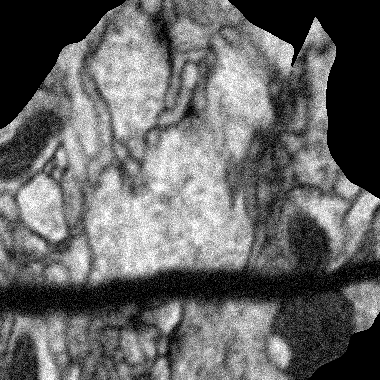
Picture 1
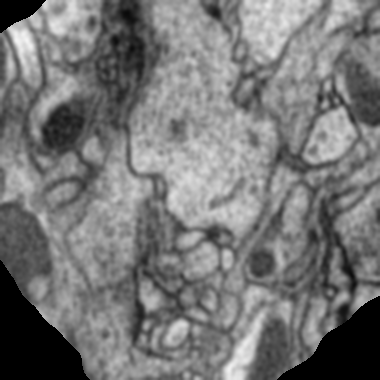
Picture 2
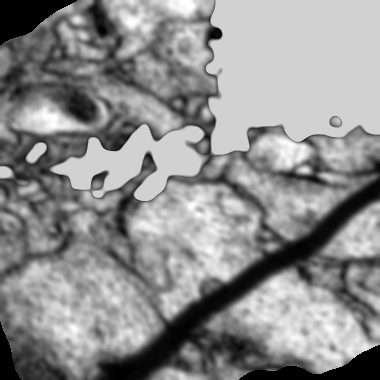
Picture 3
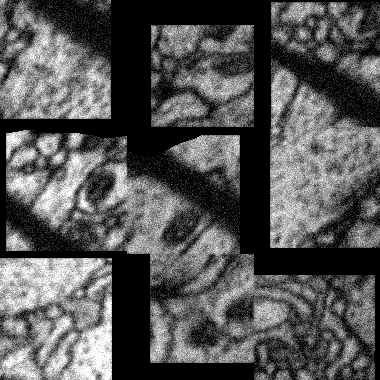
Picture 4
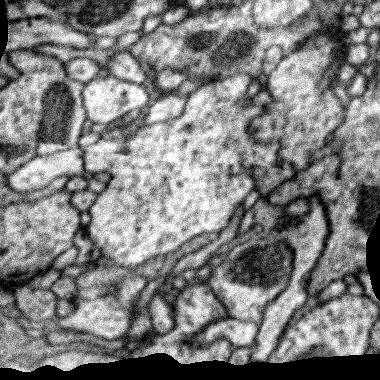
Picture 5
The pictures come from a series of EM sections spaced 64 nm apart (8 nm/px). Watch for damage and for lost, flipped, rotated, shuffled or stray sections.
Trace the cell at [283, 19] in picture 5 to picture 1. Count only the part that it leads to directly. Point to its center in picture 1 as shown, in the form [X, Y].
[57, 334]

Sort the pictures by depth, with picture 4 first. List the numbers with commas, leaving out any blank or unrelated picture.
4, 3, 2, 1, 5

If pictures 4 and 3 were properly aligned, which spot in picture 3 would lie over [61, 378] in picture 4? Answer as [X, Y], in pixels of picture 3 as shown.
[375, 336]

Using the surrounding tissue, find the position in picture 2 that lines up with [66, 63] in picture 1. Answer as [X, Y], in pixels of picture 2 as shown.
[346, 4]

